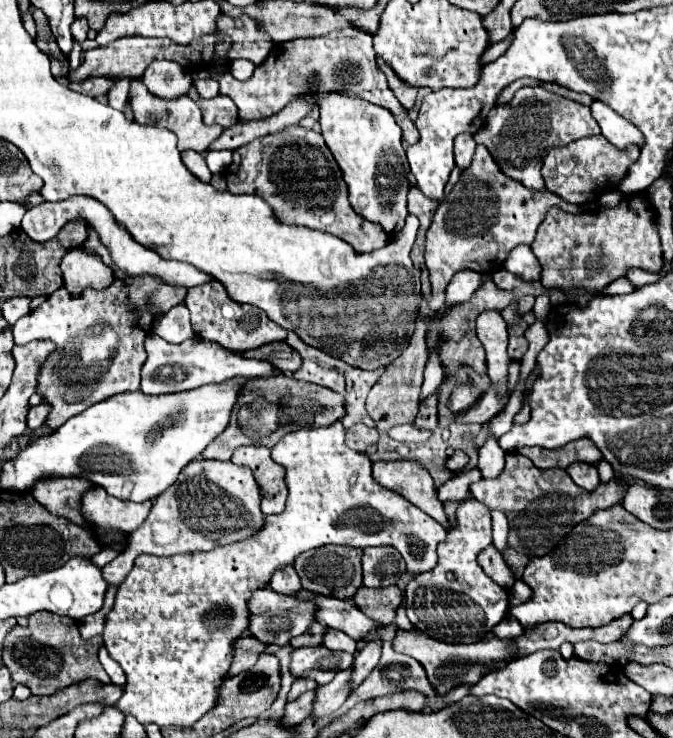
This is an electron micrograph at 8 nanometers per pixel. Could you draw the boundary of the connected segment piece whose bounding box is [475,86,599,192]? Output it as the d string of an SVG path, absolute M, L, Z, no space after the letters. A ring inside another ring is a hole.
M541 86L519 88L511 102L491 108L485 126L475 134L475 142L483 144L493 160L499 164L499 170L511 178L519 180L525 188L543 190L545 182L541 176L543 150L555 146L567 146L573 140L599 134L599 124L591 116L591 108L583 106L571 98L557 96Z

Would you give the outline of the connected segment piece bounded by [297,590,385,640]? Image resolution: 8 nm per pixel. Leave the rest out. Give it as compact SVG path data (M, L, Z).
M301 590L297 594L299 598L309 598L317 604L317 620L319 624L323 624L325 628L333 628L333 630L341 630L347 636L351 636L353 640L361 640L367 638L371 632L385 628L383 624L379 624L373 618L367 618L355 604L351 602L343 602L331 596L319 596L319 594L311 594L307 590Z

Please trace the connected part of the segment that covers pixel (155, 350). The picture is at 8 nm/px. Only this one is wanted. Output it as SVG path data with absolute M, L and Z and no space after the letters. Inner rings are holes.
M151 334L145 340L147 360L141 370L141 390L145 394L157 396L157 394L171 394L171 392L183 392L191 388L199 388L203 384L217 384L231 378L261 378L275 372L275 368L265 360L247 360L239 354L233 354L227 348L219 348L219 344L207 342L203 338L189 338L181 344L165 342L163 338Z

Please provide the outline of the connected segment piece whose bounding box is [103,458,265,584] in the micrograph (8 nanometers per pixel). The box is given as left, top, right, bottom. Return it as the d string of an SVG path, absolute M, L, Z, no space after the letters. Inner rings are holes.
M193 460L181 472L181 480L171 484L163 496L153 502L153 508L141 528L129 534L129 544L113 562L103 568L103 576L109 584L121 584L133 568L133 562L139 554L153 554L153 556L175 556L181 552L199 552L199 550L213 550L221 544L231 544L237 540L245 540L259 532L263 526L263 512L259 508L261 492L259 486L247 466L235 466L233 462L219 462L219 460ZM155 520L173 522L179 526L179 538L173 544L161 546L153 540L151 524Z

